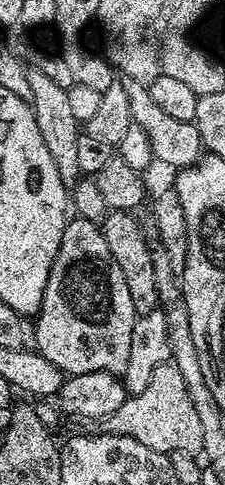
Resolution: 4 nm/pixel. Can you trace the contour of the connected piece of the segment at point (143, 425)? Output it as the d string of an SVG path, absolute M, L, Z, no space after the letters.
M161 363L159 369L151 376L147 389L143 393L129 395L115 413L104 420L104 430L111 435L126 435L147 449L172 453L175 451L201 451L203 445L203 424L199 421L199 413L195 411L195 401L191 401L191 393L187 393L187 381L183 381L183 373L174 363Z

